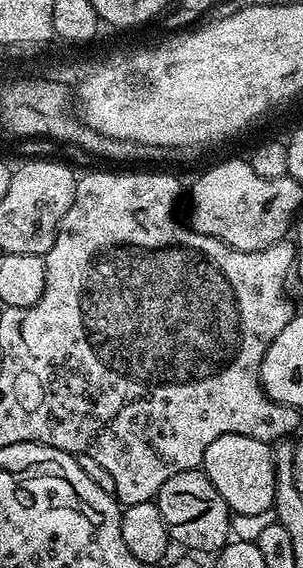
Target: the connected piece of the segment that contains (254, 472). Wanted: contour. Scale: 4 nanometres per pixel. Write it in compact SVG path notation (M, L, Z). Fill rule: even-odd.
M219 435L203 455L201 464L205 477L211 479L215 491L223 495L230 514L261 517L272 510L275 499L275 461L273 445L251 439L247 435Z

